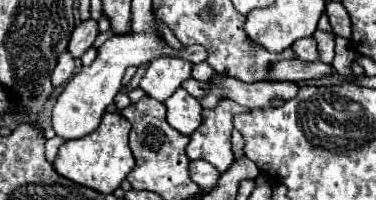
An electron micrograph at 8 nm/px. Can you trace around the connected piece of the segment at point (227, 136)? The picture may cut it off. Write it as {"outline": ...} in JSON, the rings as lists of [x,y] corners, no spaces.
{"outline":[[[231,99],[219,101],[215,109],[205,109],[203,123],[191,135],[187,157],[193,161],[203,159],[211,163],[219,173],[225,173],[235,161],[231,151],[231,131],[233,131],[233,115],[237,111],[249,109],[237,105]]]}

